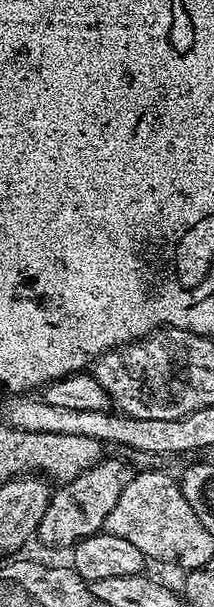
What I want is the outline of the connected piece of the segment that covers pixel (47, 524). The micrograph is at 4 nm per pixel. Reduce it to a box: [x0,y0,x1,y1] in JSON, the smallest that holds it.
[37,458,134,547]

